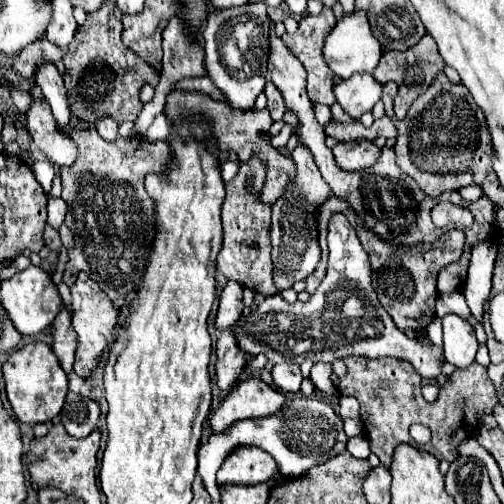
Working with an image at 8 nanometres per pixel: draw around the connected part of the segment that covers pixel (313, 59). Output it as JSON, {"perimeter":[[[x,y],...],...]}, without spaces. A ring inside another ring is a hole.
{"perimeter":[[[324,8],[318,16],[312,16],[312,14],[306,14],[302,20],[300,20],[300,26],[296,30],[296,34],[284,34],[282,40],[284,44],[290,48],[290,52],[302,62],[302,66],[306,68],[306,74],[308,74],[308,84],[306,84],[306,90],[308,90],[308,98],[312,102],[320,102],[320,104],[334,104],[334,94],[332,94],[332,86],[334,86],[334,74],[330,72],[328,64],[324,62],[322,58],[322,44],[324,44],[324,38],[328,34],[328,30],[336,24],[336,18],[334,18],[334,12],[332,8]]]}

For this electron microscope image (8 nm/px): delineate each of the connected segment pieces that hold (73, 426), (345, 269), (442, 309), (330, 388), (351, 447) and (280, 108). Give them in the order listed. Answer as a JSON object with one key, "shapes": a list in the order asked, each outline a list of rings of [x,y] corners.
{"shapes":[[[[70,392],[66,396],[66,404],[60,412],[60,418],[70,436],[84,438],[98,426],[100,406],[98,406],[98,402],[94,402],[90,398]]],[[[334,214],[328,230],[328,274],[318,290],[306,304],[288,304],[280,294],[268,296],[250,314],[250,318],[240,318],[234,326],[240,348],[252,356],[264,352],[274,364],[280,360],[292,360],[298,364],[304,360],[334,362],[356,354],[368,358],[394,356],[412,362],[422,378],[436,378],[446,364],[444,350],[434,344],[424,346],[418,340],[410,340],[392,324],[392,318],[380,306],[372,288],[368,254],[360,246],[356,230],[350,226],[346,216]]],[[[452,292],[452,294],[440,294],[438,296],[438,300],[436,300],[436,314],[442,318],[446,312],[458,314],[464,320],[470,318],[470,310],[468,310],[468,304],[466,304],[462,292]]],[[[314,364],[310,378],[316,388],[322,392],[339,397],[340,394],[330,379],[332,375],[332,364]]],[[[354,436],[354,438],[350,438],[346,450],[348,450],[354,458],[368,458],[368,456],[370,456],[368,440],[366,440],[364,436]]],[[[268,80],[266,88],[264,88],[264,94],[266,94],[266,98],[268,98],[268,106],[266,106],[266,108],[270,110],[272,120],[278,122],[278,120],[282,118],[282,114],[286,112],[286,108],[284,108],[284,100],[282,100],[282,96],[280,96],[280,90],[276,90],[276,86]]]]}

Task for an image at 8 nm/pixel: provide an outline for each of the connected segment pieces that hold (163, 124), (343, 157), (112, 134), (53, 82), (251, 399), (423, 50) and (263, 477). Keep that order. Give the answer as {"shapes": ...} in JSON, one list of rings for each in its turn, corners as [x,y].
{"shapes":[[[[156,116],[152,126],[146,132],[146,138],[148,140],[164,140],[164,138],[168,138],[168,130],[170,130],[168,118],[166,116]]],[[[350,140],[350,142],[338,142],[334,148],[334,158],[336,164],[342,170],[348,172],[356,172],[356,170],[364,170],[368,166],[372,166],[378,156],[380,156],[380,148],[370,142],[370,140]]],[[[112,118],[100,120],[100,122],[96,124],[96,128],[98,128],[98,134],[100,134],[104,140],[108,140],[108,142],[114,142],[114,140],[118,138],[118,122],[112,120]]],[[[40,64],[34,76],[36,84],[42,88],[44,98],[52,106],[52,114],[58,122],[58,126],[64,128],[70,122],[70,106],[66,98],[66,88],[62,82],[62,74],[54,64]]],[[[246,378],[238,382],[220,402],[220,406],[210,416],[210,428],[214,432],[226,430],[232,422],[244,418],[270,416],[280,410],[286,396],[276,388],[268,386],[260,378]]],[[[424,36],[416,46],[404,50],[404,52],[396,52],[396,50],[388,50],[382,54],[382,60],[380,64],[376,66],[374,70],[374,78],[380,80],[380,84],[388,84],[388,82],[396,82],[398,84],[398,94],[394,98],[394,112],[396,112],[396,118],[404,118],[410,104],[420,96],[420,92],[424,88],[430,86],[430,82],[436,78],[436,74],[444,68],[444,60],[442,56],[438,54],[438,48],[436,48],[436,42],[432,40],[432,36]]],[[[244,446],[234,450],[222,468],[218,470],[218,484],[244,484],[252,486],[258,482],[266,482],[272,476],[278,474],[278,464],[276,460],[256,448],[256,446]]]]}

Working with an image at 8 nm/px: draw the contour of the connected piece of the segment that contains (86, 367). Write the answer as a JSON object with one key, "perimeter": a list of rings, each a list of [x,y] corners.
{"perimeter":[[[86,272],[78,274],[76,284],[72,286],[72,328],[78,336],[78,346],[76,346],[76,362],[74,362],[74,372],[82,378],[88,378],[90,372],[96,368],[102,350],[108,344],[106,336],[112,336],[118,310],[112,306],[110,298],[96,286],[96,282],[90,280]]]}

